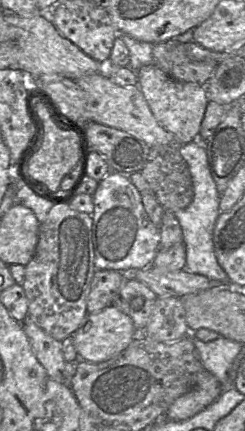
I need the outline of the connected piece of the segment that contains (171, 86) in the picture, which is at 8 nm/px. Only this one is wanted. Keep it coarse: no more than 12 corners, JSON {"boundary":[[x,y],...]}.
{"boundary":[[154,63],[136,74],[157,122],[180,145],[200,138],[205,86]]}

